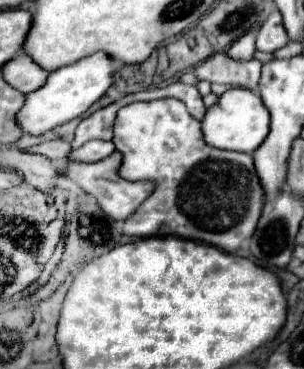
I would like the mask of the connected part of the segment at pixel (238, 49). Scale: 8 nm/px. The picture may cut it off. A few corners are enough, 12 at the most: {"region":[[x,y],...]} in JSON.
{"region":[[256,29],[242,35],[230,49],[234,59],[252,59]]}

